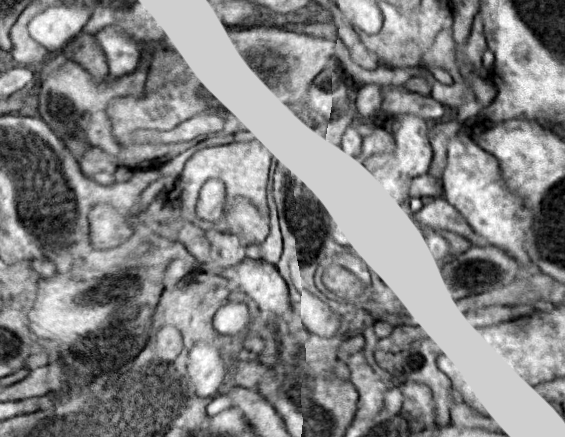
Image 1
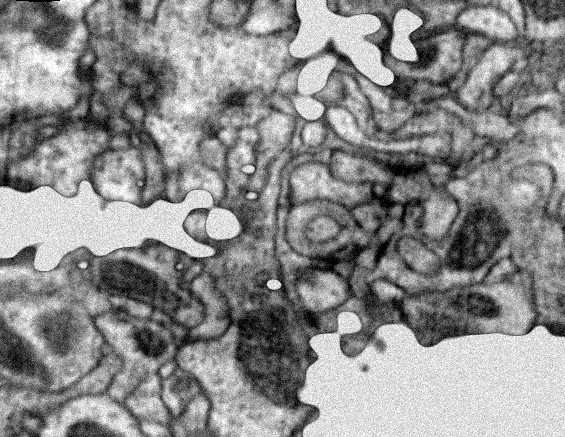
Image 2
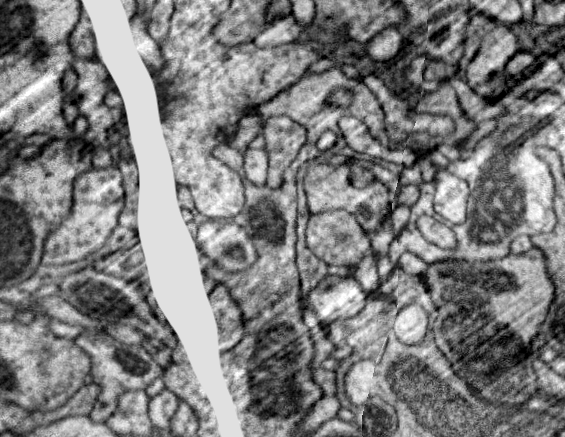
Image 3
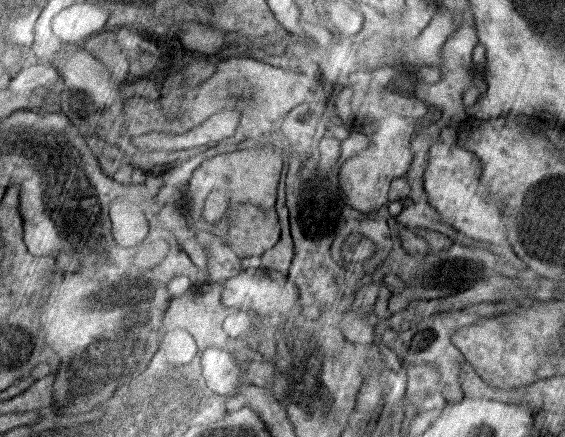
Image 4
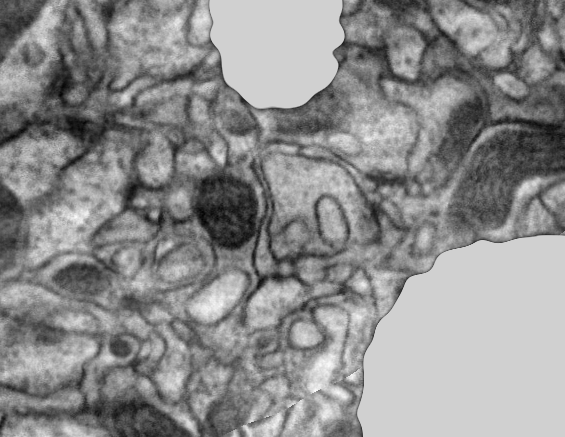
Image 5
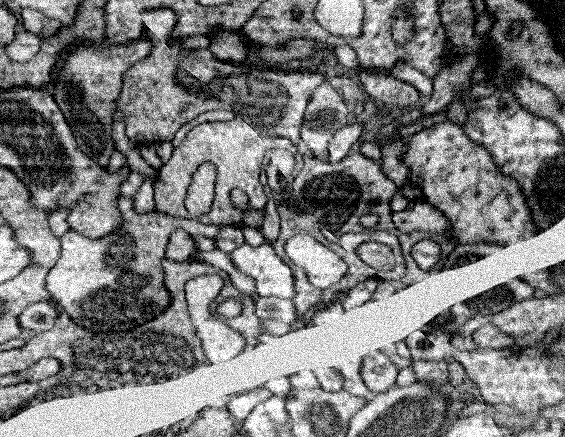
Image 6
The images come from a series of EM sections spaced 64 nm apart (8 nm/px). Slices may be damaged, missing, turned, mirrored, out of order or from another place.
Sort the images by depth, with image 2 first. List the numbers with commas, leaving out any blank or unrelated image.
2, 3, 4, 1, 5, 6

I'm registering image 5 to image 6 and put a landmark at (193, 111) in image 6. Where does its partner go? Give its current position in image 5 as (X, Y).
(338, 147)

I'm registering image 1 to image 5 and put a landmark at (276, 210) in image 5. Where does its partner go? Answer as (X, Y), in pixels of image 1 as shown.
(262, 194)

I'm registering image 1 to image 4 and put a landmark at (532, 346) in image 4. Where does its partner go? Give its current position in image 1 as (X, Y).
(549, 347)

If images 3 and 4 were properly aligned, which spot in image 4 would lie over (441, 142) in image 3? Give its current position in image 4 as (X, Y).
(133, 161)

